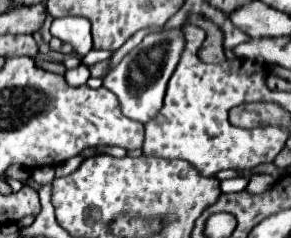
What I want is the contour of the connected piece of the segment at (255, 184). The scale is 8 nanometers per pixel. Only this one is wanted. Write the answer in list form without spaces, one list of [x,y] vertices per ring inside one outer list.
[[[255,175],[255,177],[251,177],[251,181],[249,181],[249,185],[247,185],[247,193],[251,193],[251,195],[261,195],[261,193],[265,193],[269,187],[273,185],[273,179],[269,177],[269,175]]]

